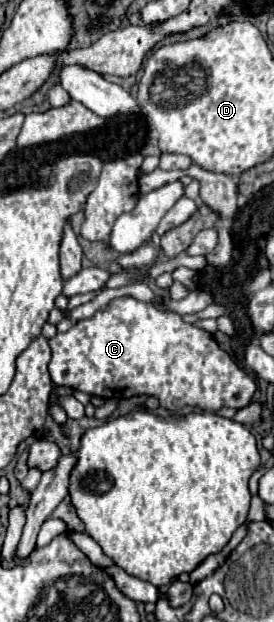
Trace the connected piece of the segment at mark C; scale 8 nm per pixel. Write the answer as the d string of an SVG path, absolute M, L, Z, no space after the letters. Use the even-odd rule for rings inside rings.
M116 298L92 318L76 322L68 332L56 334L48 340L52 348L50 378L56 386L82 390L104 400L122 400L130 396L156 396L166 410L180 410L184 406L200 406L208 412L218 408L248 406L256 384L240 370L234 360L216 344L214 336L202 328L186 324L176 312L160 312L152 304L134 298Z

